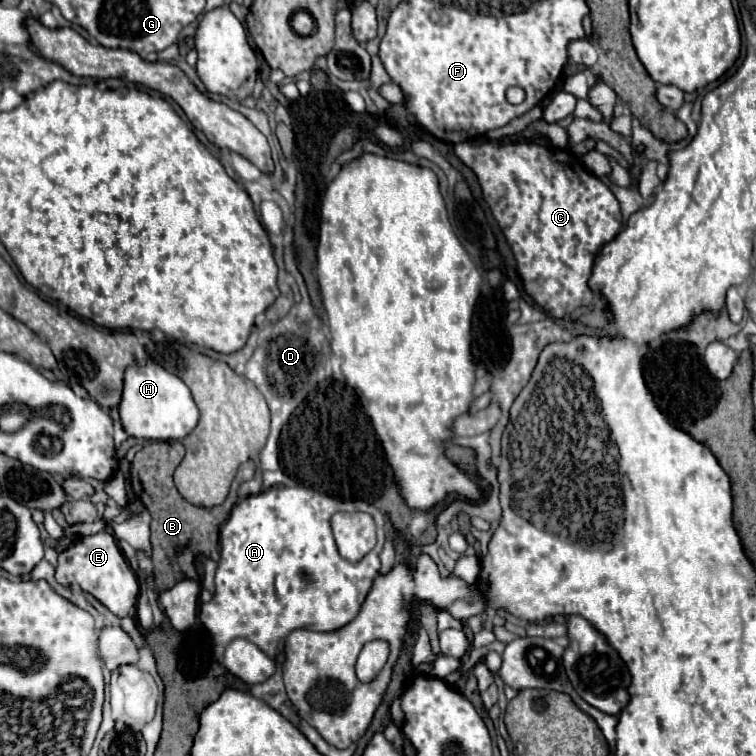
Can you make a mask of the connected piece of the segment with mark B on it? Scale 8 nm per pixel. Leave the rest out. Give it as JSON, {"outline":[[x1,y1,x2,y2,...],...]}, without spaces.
{"outline":[[153,441,145,445,131,463,131,487,151,515,151,549,153,549,153,577,161,591,171,589,183,579,187,571,187,557,205,553,219,559,219,529,227,521,237,503,237,487,231,487,227,501,215,509,203,509,187,503,173,485,173,471,183,461,185,447,179,441]]}

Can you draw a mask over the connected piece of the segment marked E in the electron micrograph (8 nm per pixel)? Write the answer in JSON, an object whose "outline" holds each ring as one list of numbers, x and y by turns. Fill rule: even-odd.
{"outline":[[101,531,93,537,83,537,79,543,61,553,57,565,57,581,63,585,79,585,83,591,99,599,117,617,129,617,135,611,139,579,125,561,115,537,107,531]]}

